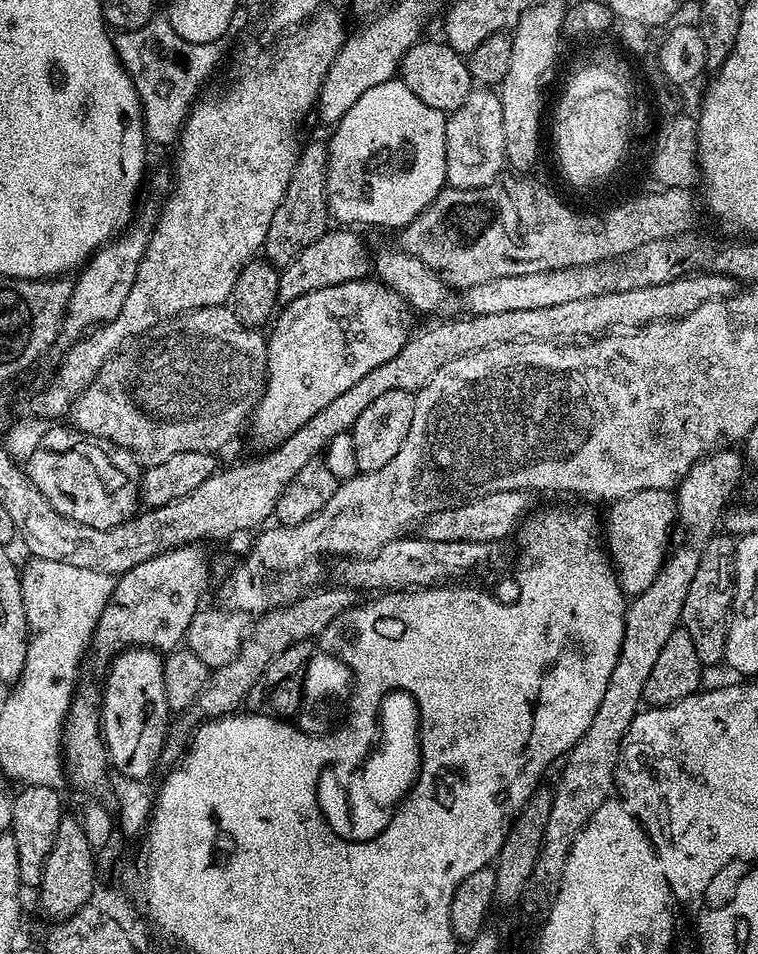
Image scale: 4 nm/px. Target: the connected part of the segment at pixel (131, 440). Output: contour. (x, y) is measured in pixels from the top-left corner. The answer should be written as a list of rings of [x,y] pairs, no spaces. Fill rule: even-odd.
[[[219,304],[209,308],[199,308],[193,312],[185,312],[183,316],[176,317],[175,320],[168,321],[166,326],[161,326],[151,333],[143,341],[141,348],[129,347],[121,350],[115,356],[111,356],[98,370],[98,374],[82,390],[82,394],[72,403],[70,409],[71,427],[78,432],[85,432],[98,438],[106,438],[126,450],[130,450],[132,455],[140,461],[141,465],[151,466],[166,462],[166,458],[171,458],[174,454],[186,454],[186,450],[198,450],[199,452],[219,453],[219,448],[224,448],[240,431],[245,431],[249,423],[252,411],[256,409],[256,404],[264,393],[264,383],[268,377],[268,341],[263,335],[259,336],[255,327],[243,324],[243,322],[232,313],[231,307]]]

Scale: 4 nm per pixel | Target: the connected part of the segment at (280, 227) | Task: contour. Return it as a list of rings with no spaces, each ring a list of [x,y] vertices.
[[[307,144],[300,149],[300,155],[296,157],[294,174],[286,186],[286,194],[274,210],[274,218],[270,218],[270,230],[266,230],[263,255],[268,263],[275,264],[277,269],[286,267],[310,242],[314,242],[319,236],[324,235],[330,228],[328,214],[328,199],[326,198],[326,174],[328,168],[328,145]]]

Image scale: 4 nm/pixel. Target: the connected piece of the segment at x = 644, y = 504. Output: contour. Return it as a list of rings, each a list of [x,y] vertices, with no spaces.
[[[667,488],[638,490],[620,500],[611,501],[609,508],[612,509],[608,517],[602,520],[606,551],[620,577],[621,592],[625,597],[635,598],[642,595],[650,582],[654,582],[660,567],[668,559],[676,523],[676,498]]]

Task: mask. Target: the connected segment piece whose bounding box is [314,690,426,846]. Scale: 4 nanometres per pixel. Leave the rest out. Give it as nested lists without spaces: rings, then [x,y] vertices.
[[[388,692],[376,703],[372,724],[377,730],[392,728],[392,732],[385,736],[383,733],[378,746],[363,760],[349,764],[326,762],[316,779],[316,812],[333,842],[353,846],[376,844],[396,824],[408,800],[416,796],[420,780],[424,780],[424,708],[420,708],[416,692]]]

